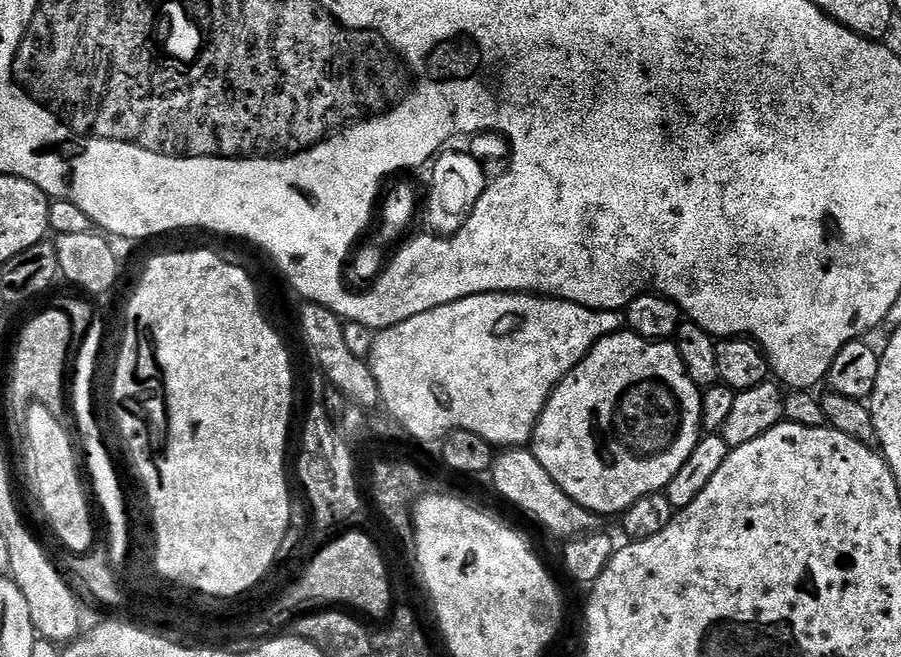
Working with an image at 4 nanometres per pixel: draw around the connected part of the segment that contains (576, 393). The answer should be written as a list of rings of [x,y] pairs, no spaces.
[[[627,330],[612,332],[601,338],[584,355],[582,362],[578,362],[572,367],[560,379],[560,383],[553,388],[548,399],[544,401],[544,408],[540,411],[540,416],[536,420],[536,429],[532,431],[530,448],[531,451],[536,453],[538,462],[542,462],[546,474],[550,474],[553,482],[562,486],[562,490],[566,490],[566,494],[570,494],[570,498],[574,498],[574,502],[586,506],[586,510],[596,513],[601,518],[607,518],[607,516],[619,517],[630,506],[634,506],[634,502],[638,502],[638,498],[667,489],[670,478],[674,478],[674,474],[682,468],[682,462],[686,462],[686,458],[690,458],[697,440],[702,435],[700,426],[701,395],[701,389],[697,388],[696,384],[686,374],[686,366],[682,366],[682,358],[678,354],[675,343],[667,340],[647,340]]]

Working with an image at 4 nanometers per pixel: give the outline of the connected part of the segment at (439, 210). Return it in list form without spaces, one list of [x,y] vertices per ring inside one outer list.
[[[456,128],[456,132],[448,132],[448,136],[444,136],[444,140],[440,140],[440,144],[436,144],[436,150],[428,152],[428,156],[424,156],[422,162],[414,165],[416,172],[424,172],[424,176],[432,184],[404,184],[406,173],[400,168],[395,168],[392,172],[388,172],[388,176],[384,176],[384,180],[380,180],[380,188],[376,188],[376,224],[372,224],[372,228],[376,228],[376,232],[368,232],[368,228],[364,228],[364,232],[360,232],[360,236],[352,239],[352,244],[348,244],[346,254],[342,254],[338,258],[338,271],[336,272],[336,285],[343,292],[348,292],[348,296],[353,298],[362,298],[363,296],[372,296],[372,292],[376,292],[376,288],[380,284],[380,280],[384,280],[384,276],[388,276],[388,268],[392,268],[392,263],[396,261],[396,252],[404,252],[404,248],[410,247],[415,240],[456,240],[456,236],[460,236],[460,232],[464,232],[464,228],[468,228],[468,223],[472,221],[472,216],[476,216],[476,208],[480,208],[480,200],[484,200],[484,196],[488,196],[488,191],[496,184],[500,184],[500,180],[504,180],[504,176],[508,176],[508,172],[512,169],[512,156],[516,153],[516,144],[512,144],[512,136],[508,136],[508,132],[504,132],[504,128]]]

